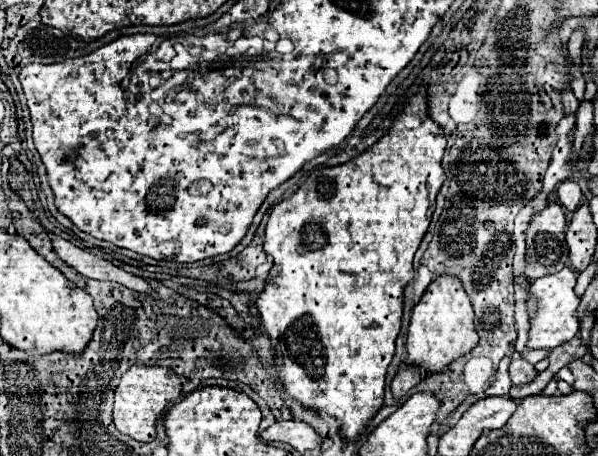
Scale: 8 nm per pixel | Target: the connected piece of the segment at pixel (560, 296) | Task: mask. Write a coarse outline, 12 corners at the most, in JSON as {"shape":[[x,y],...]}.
{"shape":[[575,269],[535,279],[539,301],[529,349],[553,349],[579,333]]}

